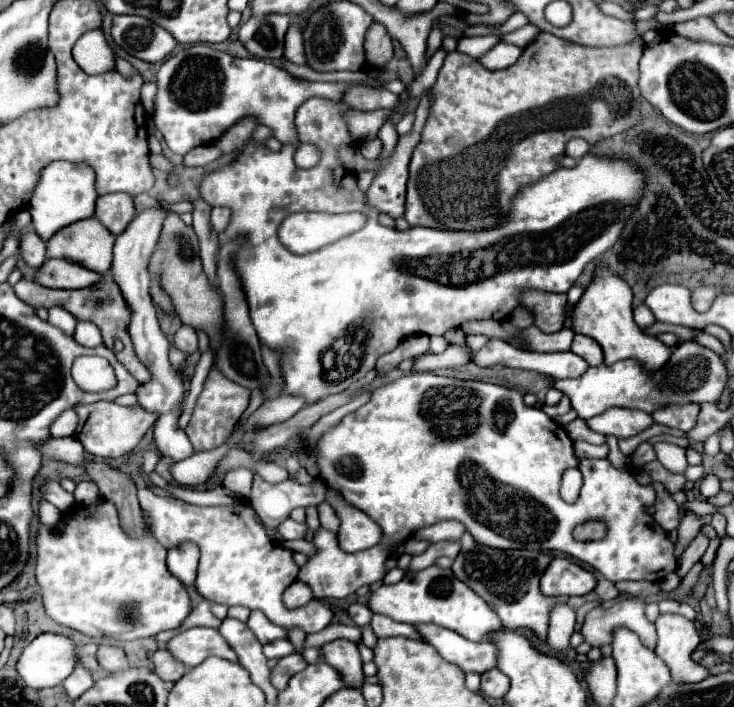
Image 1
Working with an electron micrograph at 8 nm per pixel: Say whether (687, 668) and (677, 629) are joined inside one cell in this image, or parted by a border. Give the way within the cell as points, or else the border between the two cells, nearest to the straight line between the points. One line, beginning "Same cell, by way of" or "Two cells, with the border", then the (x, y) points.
Same cell, by way of (675, 650)

